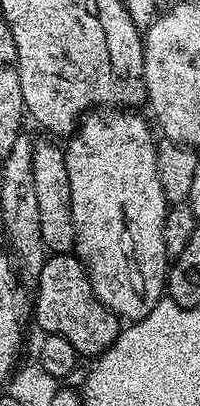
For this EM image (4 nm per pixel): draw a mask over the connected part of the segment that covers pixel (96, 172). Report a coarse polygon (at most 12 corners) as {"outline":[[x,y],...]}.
{"outline":[[91,111],[64,144],[74,252],[126,322],[163,299],[151,121]]}

